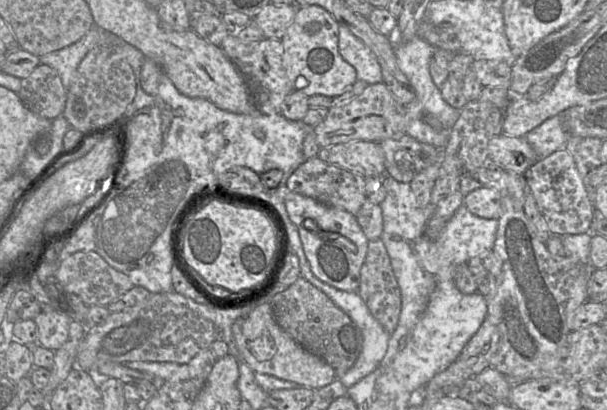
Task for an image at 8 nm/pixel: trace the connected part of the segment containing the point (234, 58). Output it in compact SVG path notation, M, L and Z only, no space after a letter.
M234 34L227 35L219 46L245 78L257 112L263 115L280 114L281 105L292 89L282 63L283 45L280 39L263 38L242 43Z

